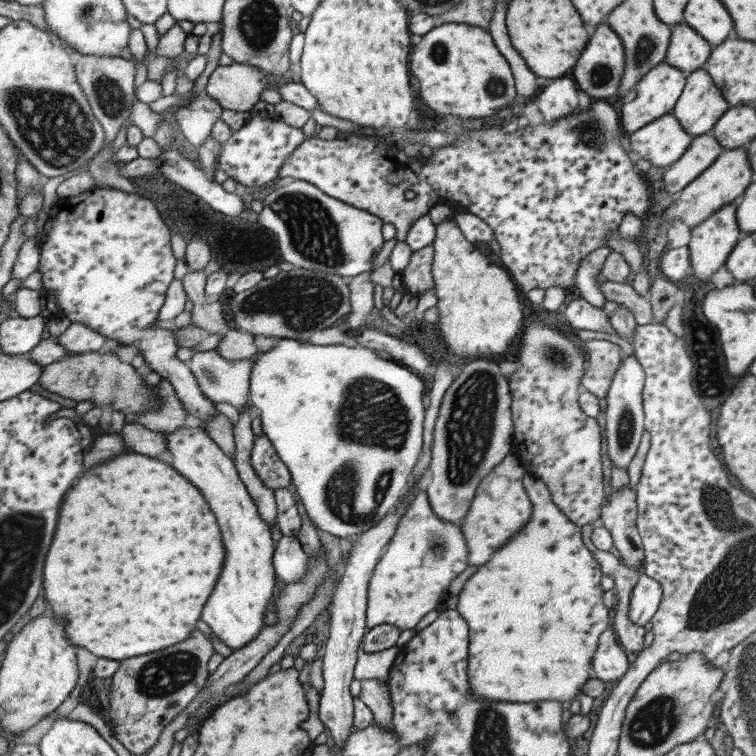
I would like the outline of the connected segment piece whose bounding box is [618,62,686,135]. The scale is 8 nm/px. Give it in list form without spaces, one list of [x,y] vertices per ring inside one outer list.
[[[665,62],[653,66],[651,71],[647,72],[647,75],[643,75],[643,79],[639,80],[635,87],[621,99],[623,104],[619,106],[618,115],[621,130],[629,135],[635,130],[650,124],[651,120],[672,112],[675,102],[684,88],[685,80],[686,74],[681,73],[681,71],[667,65]]]

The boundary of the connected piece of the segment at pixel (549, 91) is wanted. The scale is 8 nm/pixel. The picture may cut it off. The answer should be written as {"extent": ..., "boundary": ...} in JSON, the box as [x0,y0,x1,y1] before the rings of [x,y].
{"extent":[531,77,578,124],"boundary":[[[561,77],[551,83],[544,81],[531,102],[537,106],[545,123],[549,124],[578,108],[577,91],[576,83],[567,78]]]}

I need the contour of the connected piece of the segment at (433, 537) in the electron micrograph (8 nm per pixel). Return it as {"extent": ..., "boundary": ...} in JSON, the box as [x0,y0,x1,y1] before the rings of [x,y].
{"extent":[366,491,467,631],"boundary":[[[417,491],[406,504],[391,540],[377,561],[366,588],[367,628],[390,624],[400,631],[414,628],[419,619],[447,598],[451,581],[467,568],[467,546],[460,527],[437,518],[425,491]]]}

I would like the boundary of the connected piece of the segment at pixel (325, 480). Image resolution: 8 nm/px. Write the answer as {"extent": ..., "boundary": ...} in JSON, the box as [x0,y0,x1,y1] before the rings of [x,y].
{"extent":[248,339,423,539],"boundary":[[[280,339],[269,351],[256,355],[250,366],[248,380],[248,398],[257,416],[260,416],[262,433],[270,440],[279,460],[283,461],[290,474],[290,482],[294,484],[295,492],[301,506],[312,524],[331,536],[343,539],[350,534],[359,535],[375,526],[381,518],[394,509],[405,494],[411,480],[413,466],[421,454],[421,424],[423,424],[423,404],[421,395],[423,385],[420,375],[398,364],[394,360],[381,359],[372,353],[372,349],[351,344],[335,344],[333,346],[314,346],[301,344],[294,339]]]}

